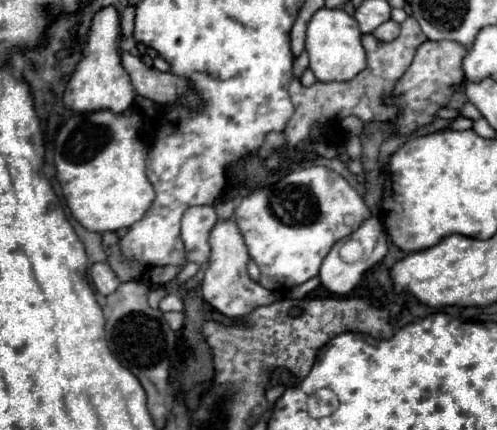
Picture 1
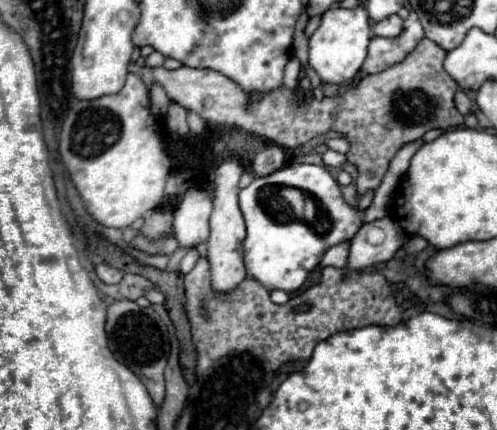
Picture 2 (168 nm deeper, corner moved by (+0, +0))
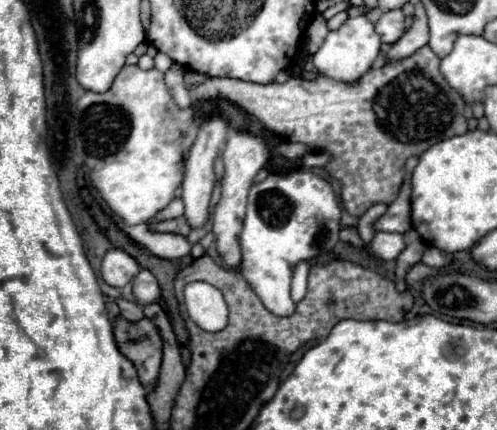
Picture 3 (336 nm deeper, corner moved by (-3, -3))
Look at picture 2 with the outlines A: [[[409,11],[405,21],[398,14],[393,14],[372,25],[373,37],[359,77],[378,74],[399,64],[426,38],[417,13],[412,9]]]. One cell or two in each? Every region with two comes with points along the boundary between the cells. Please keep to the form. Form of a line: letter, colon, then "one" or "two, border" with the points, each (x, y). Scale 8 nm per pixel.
A: two, border (404, 21), (402, 30), (397, 35), (373, 36)

